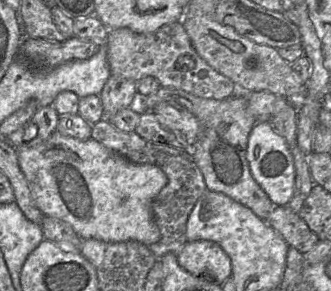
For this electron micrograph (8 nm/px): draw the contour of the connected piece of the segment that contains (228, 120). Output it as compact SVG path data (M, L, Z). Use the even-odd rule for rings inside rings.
M161 86L150 96L143 96L136 92L130 108L141 115L152 111L159 103L182 106L198 119L199 137L190 149L195 163L203 174L207 189L223 193L267 221L276 205L253 178L246 158L248 139L257 122L247 110L246 98L232 96L224 100L204 99L183 90Z

